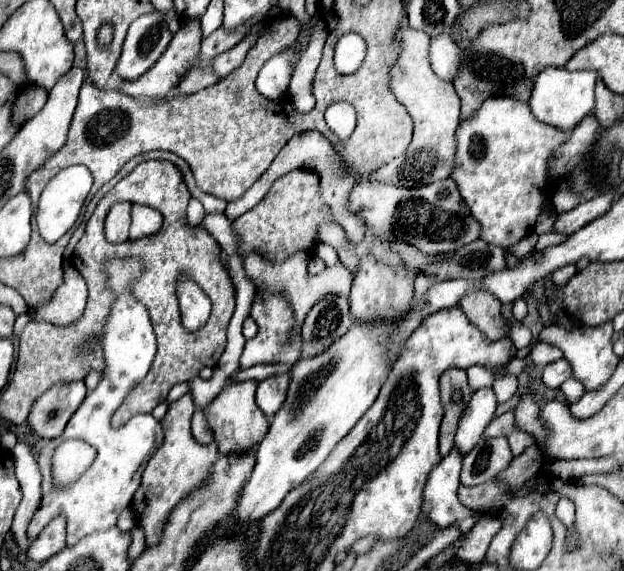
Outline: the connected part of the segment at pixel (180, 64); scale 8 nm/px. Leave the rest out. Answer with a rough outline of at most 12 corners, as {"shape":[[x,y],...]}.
{"shape":[[199,18],[181,20],[169,50],[127,96],[161,100],[201,64]]}

